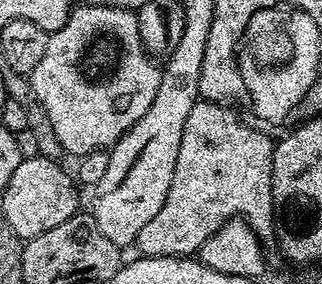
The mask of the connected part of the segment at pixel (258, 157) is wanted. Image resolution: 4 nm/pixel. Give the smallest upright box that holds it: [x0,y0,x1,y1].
[135,99,274,258]

